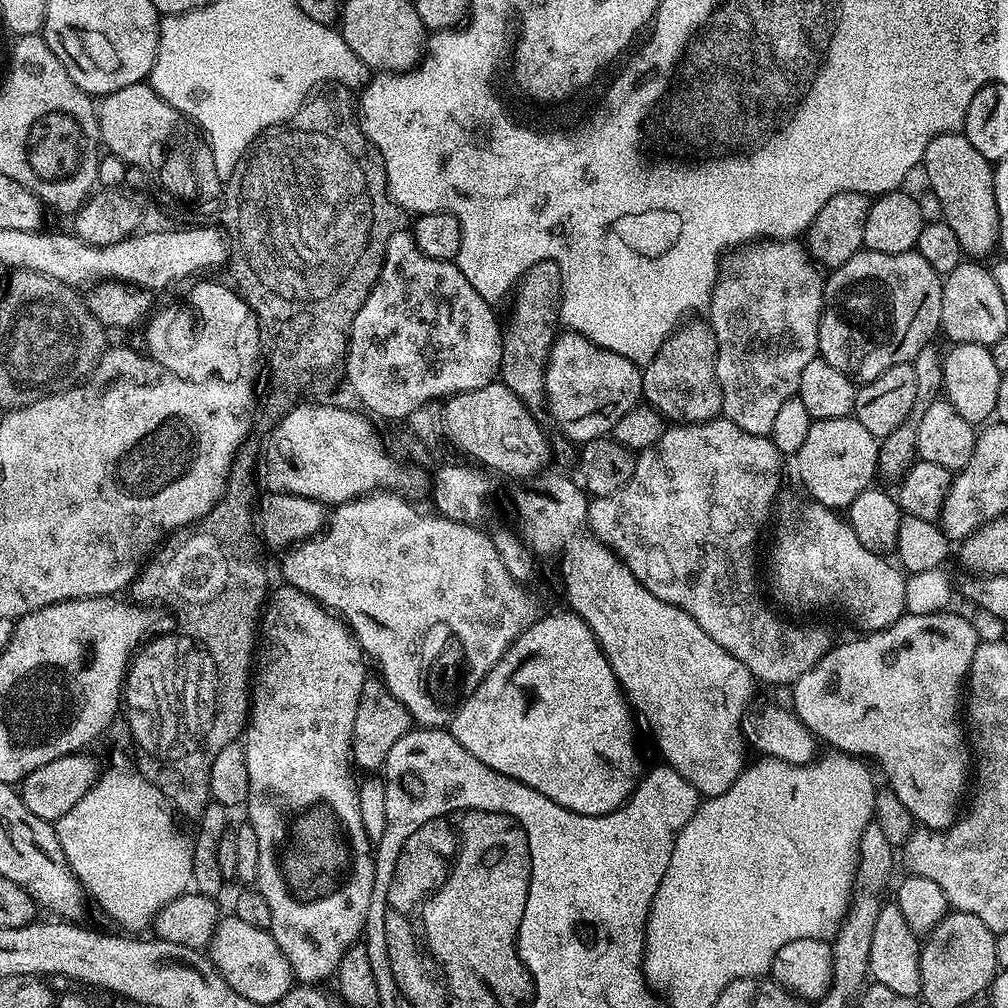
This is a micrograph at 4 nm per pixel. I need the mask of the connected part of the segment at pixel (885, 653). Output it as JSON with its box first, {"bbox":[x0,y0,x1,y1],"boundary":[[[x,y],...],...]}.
{"bbox":[790,610,977,830],"boundary":[[[952,610],[926,614],[905,614],[898,622],[894,622],[888,628],[883,628],[881,632],[868,632],[861,640],[848,640],[845,644],[837,643],[829,648],[828,653],[809,672],[802,674],[802,678],[798,678],[796,683],[791,685],[790,692],[792,692],[793,704],[791,707],[794,709],[796,717],[804,723],[817,741],[823,742],[825,740],[828,746],[831,746],[835,751],[847,752],[850,756],[867,758],[869,761],[877,760],[881,770],[888,775],[887,787],[892,788],[894,794],[898,794],[902,806],[906,806],[906,810],[910,810],[913,821],[933,830],[949,828],[957,819],[956,807],[959,806],[960,799],[964,796],[964,787],[967,784],[969,787],[970,784],[970,744],[966,739],[965,725],[964,728],[960,725],[960,716],[962,720],[960,687],[962,689],[965,687],[972,671],[972,659],[977,643],[975,626],[966,617],[955,616]]]}

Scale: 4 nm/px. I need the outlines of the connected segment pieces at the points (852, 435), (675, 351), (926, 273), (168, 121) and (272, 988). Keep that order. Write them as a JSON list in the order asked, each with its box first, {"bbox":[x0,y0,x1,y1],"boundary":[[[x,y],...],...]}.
[{"bbox":[794,415,880,510],"boundary":[[[855,415],[843,416],[842,418],[826,418],[825,420],[813,420],[802,447],[794,457],[796,463],[796,476],[800,484],[809,492],[811,499],[817,504],[833,510],[847,510],[866,489],[873,487],[878,476],[880,463],[880,440],[858,422]]]},{"bbox":[643,319,722,422],"boundary":[[[707,319],[681,323],[643,369],[643,399],[672,422],[714,420],[722,412],[716,377],[716,335]]]},{"bbox":[818,250,944,385],"boundary":[[[867,250],[856,252],[854,258],[850,258],[850,262],[846,262],[841,268],[831,269],[830,275],[825,279],[824,310],[820,318],[820,329],[818,330],[819,359],[830,362],[830,366],[834,366],[834,370],[842,370],[842,374],[849,376],[857,385],[869,384],[874,378],[878,378],[878,374],[886,374],[886,370],[890,370],[890,366],[912,362],[920,351],[929,347],[930,342],[928,342],[928,339],[935,332],[939,333],[941,331],[940,315],[942,314],[943,285],[944,281],[934,270],[934,266],[930,266],[930,262],[926,262],[926,258],[922,258],[915,250],[903,252],[902,254],[882,254],[881,252]]]},{"bbox":[98,82,172,167],"boundary":[[[148,82],[122,86],[122,90],[103,97],[98,104],[98,115],[103,147],[123,164],[134,167],[144,164],[144,144],[160,144],[168,136],[168,128],[172,128],[172,108]]]},{"bbox":[210,914,294,1002],"boundary":[[[234,914],[225,915],[217,923],[210,943],[210,959],[212,965],[220,971],[220,977],[231,988],[238,990],[238,994],[242,994],[242,998],[250,998],[250,1002],[278,1002],[278,998],[285,996],[294,986],[290,962],[286,962],[286,958],[282,954],[278,942],[273,938],[271,931],[267,928],[250,926]]]}]

